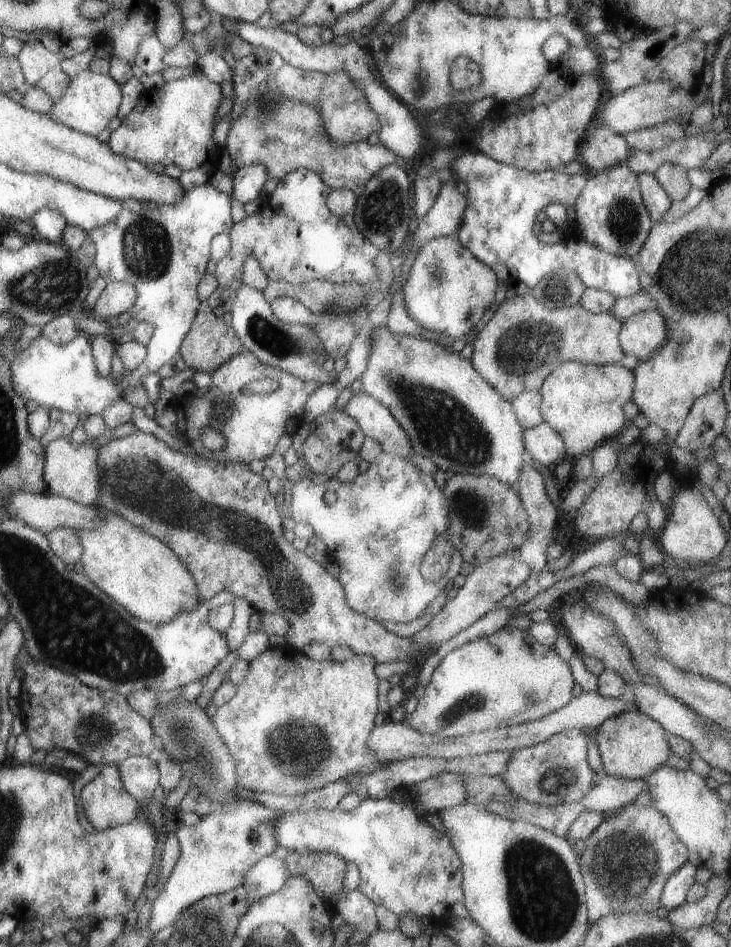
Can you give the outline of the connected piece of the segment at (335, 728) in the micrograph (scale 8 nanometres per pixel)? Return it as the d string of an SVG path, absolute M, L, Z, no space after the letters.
M287 644L278 647L268 646L261 654L258 654L253 660L250 660L246 676L239 684L235 685L235 694L227 702L210 711L210 719L214 724L215 730L229 751L232 761L236 764L236 776L234 779L236 780L237 786L257 792L275 793L276 795L304 795L337 779L343 779L349 773L352 773L354 776L359 776L360 774L378 769L387 763L391 763L389 761L374 759L368 754L365 748L365 739L369 731L375 726L373 724L373 718L376 718L378 714L376 697L378 679L373 673L375 663L372 656L355 654L351 658L342 661L313 661L306 657L302 651L295 650Z

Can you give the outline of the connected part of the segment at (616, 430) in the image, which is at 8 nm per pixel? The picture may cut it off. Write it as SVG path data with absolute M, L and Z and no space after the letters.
M579 361L560 362L542 382L540 415L562 438L568 459L584 455L597 445L615 439L630 421L621 407L630 400L634 376L621 364L592 365Z

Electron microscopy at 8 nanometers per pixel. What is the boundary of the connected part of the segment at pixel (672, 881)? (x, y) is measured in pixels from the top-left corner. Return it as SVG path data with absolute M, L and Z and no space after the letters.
M687 860L674 873L671 873L664 882L660 899L658 900L659 906L667 911L679 906L679 903L685 900L687 889L694 881L694 872L695 866Z

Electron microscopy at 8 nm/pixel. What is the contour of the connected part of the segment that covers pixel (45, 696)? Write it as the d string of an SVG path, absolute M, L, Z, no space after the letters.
M23 646L17 651L14 666L21 669L19 693L16 696L18 717L23 723L23 734L29 738L34 751L44 750L46 753L53 749L63 749L78 757L87 764L116 763L126 756L145 756L153 748L153 733L150 722L143 715L135 712L124 696L115 691L98 691L85 686L72 674L64 673L47 663L36 661L28 655Z

